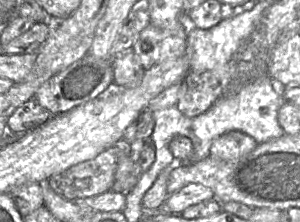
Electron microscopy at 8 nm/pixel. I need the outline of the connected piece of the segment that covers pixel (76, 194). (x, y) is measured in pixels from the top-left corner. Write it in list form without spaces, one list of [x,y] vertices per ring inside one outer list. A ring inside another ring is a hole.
[[[116,144],[93,159],[69,167],[52,176],[49,185],[67,200],[85,199],[109,192],[115,184],[117,159],[123,150],[130,153],[129,144]]]

